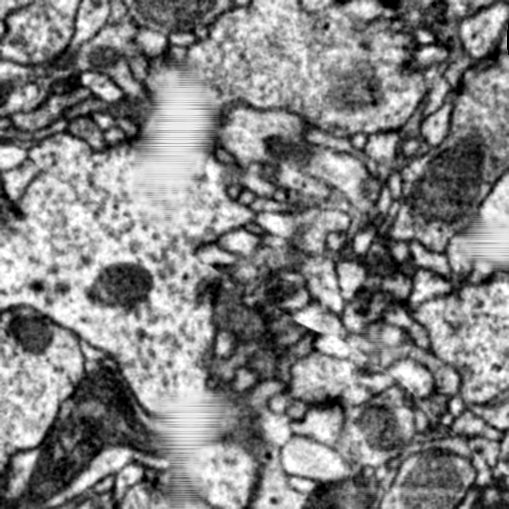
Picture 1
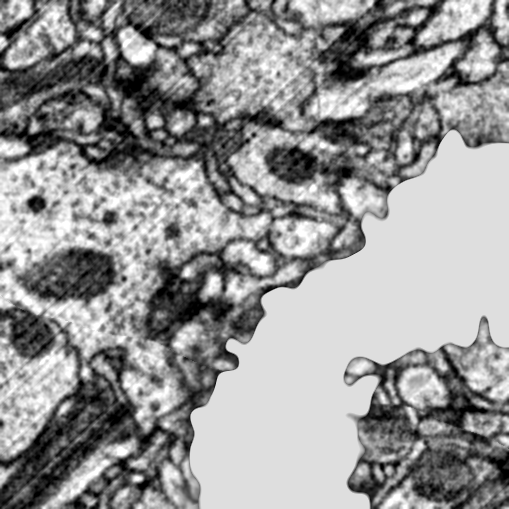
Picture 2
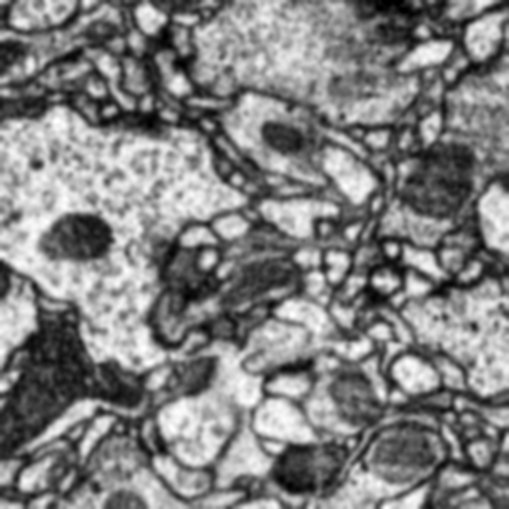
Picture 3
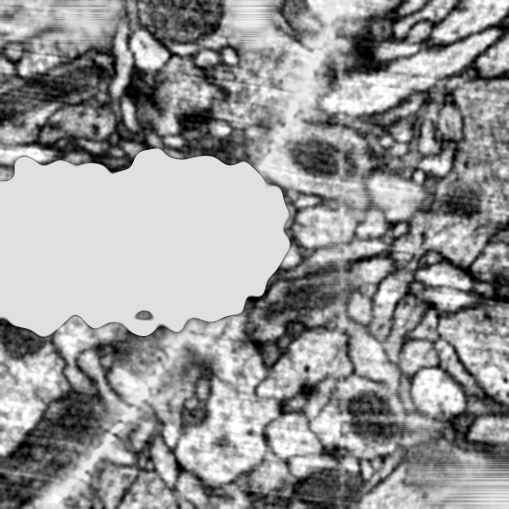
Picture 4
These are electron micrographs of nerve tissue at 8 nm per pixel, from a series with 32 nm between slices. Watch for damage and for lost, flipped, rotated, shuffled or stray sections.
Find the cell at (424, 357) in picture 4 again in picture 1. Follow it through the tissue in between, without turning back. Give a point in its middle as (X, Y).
(391, 336)

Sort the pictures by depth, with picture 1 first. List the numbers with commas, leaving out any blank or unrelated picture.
1, 3, 2, 4

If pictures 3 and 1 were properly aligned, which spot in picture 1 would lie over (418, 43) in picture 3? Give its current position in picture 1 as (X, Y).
(415, 48)

